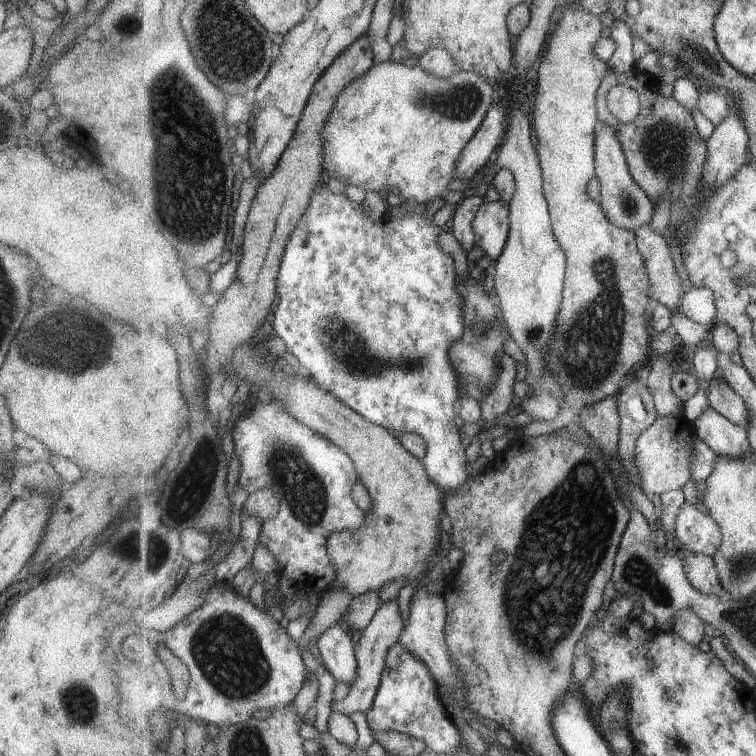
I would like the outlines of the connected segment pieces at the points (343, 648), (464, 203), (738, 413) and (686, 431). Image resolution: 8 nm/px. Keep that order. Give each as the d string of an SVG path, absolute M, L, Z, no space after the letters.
M345 625L328 628L318 639L317 646L325 666L339 682L352 686L358 676L356 645L351 630Z
M483 196L464 197L447 226L455 233L456 239L463 244L467 252L471 252L471 248L476 245L473 221L482 204Z
M713 377L710 380L708 397L711 407L716 408L723 416L726 416L736 425L749 428L751 412L747 403L724 377Z
M685 415L679 417L659 417L653 426L650 426L641 437L638 438L636 448L636 463L640 470L641 488L649 495L662 495L670 490L682 489L692 478L689 455L691 441L696 441L696 426Z

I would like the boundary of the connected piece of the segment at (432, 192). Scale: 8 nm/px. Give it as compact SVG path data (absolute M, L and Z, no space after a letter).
M389 60L384 63L374 64L365 74L362 74L358 79L353 80L349 86L346 86L342 94L334 102L330 115L326 120L326 125L322 130L325 171L329 173L329 176L340 177L346 185L360 186L365 192L375 191L381 194L389 190L389 188L398 188L400 191L399 198L403 202L413 205L426 205L431 211L436 207L440 208L443 206L443 196L447 192L451 192L447 186L451 184L451 180L454 180L454 171L458 166L462 152L470 144L470 140L475 134L478 133L484 118L497 101L496 93L492 81L471 71L456 70L449 78L445 78L425 70L419 62L414 66L407 66L401 62L391 62Z

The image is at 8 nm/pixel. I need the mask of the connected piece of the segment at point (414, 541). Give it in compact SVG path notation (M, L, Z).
M249 340L245 345L242 345L234 354L234 357L230 361L230 364L226 367L227 375L233 372L238 376L239 383L246 382L249 386L257 386L261 388L262 386L267 386L269 391L272 394L273 399L281 399L288 408L288 411L295 417L298 418L301 422L304 422L307 426L310 426L313 430L319 431L322 435L325 435L327 438L330 438L335 444L338 444L353 460L355 466L358 470L360 480L365 483L365 486L370 492L372 503L374 507L369 513L365 513L364 524L356 531L348 532L347 530L335 531L330 537L328 542L328 551L331 557L331 560L335 563L335 566L338 568L338 576L336 581L332 585L331 589L336 589L339 587L345 587L354 597L359 594L359 574L363 578L363 584L361 584L361 592L367 591L379 591L385 583L394 581L395 579L404 578L408 583L413 582L414 580L421 580L427 571L430 570L433 563L436 561L436 557L439 551L439 526L437 522L440 521L441 512L445 511L445 504L443 504L442 492L440 486L433 482L433 479L427 474L426 466L421 464L422 459L417 458L414 454L411 454L411 451L406 449L406 446L403 446L403 443L396 437L396 434L389 431L388 428L378 425L373 421L368 421L362 414L359 414L356 410L353 410L349 405L346 405L344 402L341 402L334 394L331 394L329 391L322 389L318 383L313 380L306 371L302 368L291 368L289 364L284 366L278 371L273 368L276 358L273 362L259 362L259 356L262 354L257 354L253 351L257 341Z

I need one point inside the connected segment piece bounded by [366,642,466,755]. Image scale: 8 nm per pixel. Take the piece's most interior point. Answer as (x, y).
(409, 700)

